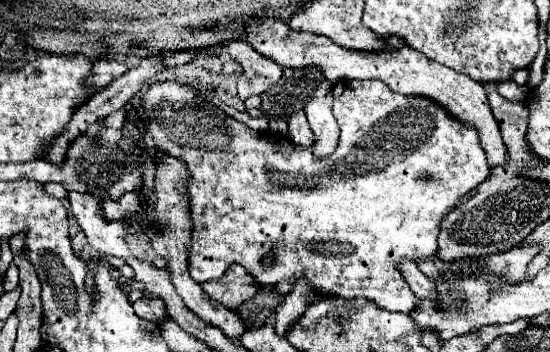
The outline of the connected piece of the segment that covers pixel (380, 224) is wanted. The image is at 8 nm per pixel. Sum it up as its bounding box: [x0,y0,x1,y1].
[141,81,491,313]

